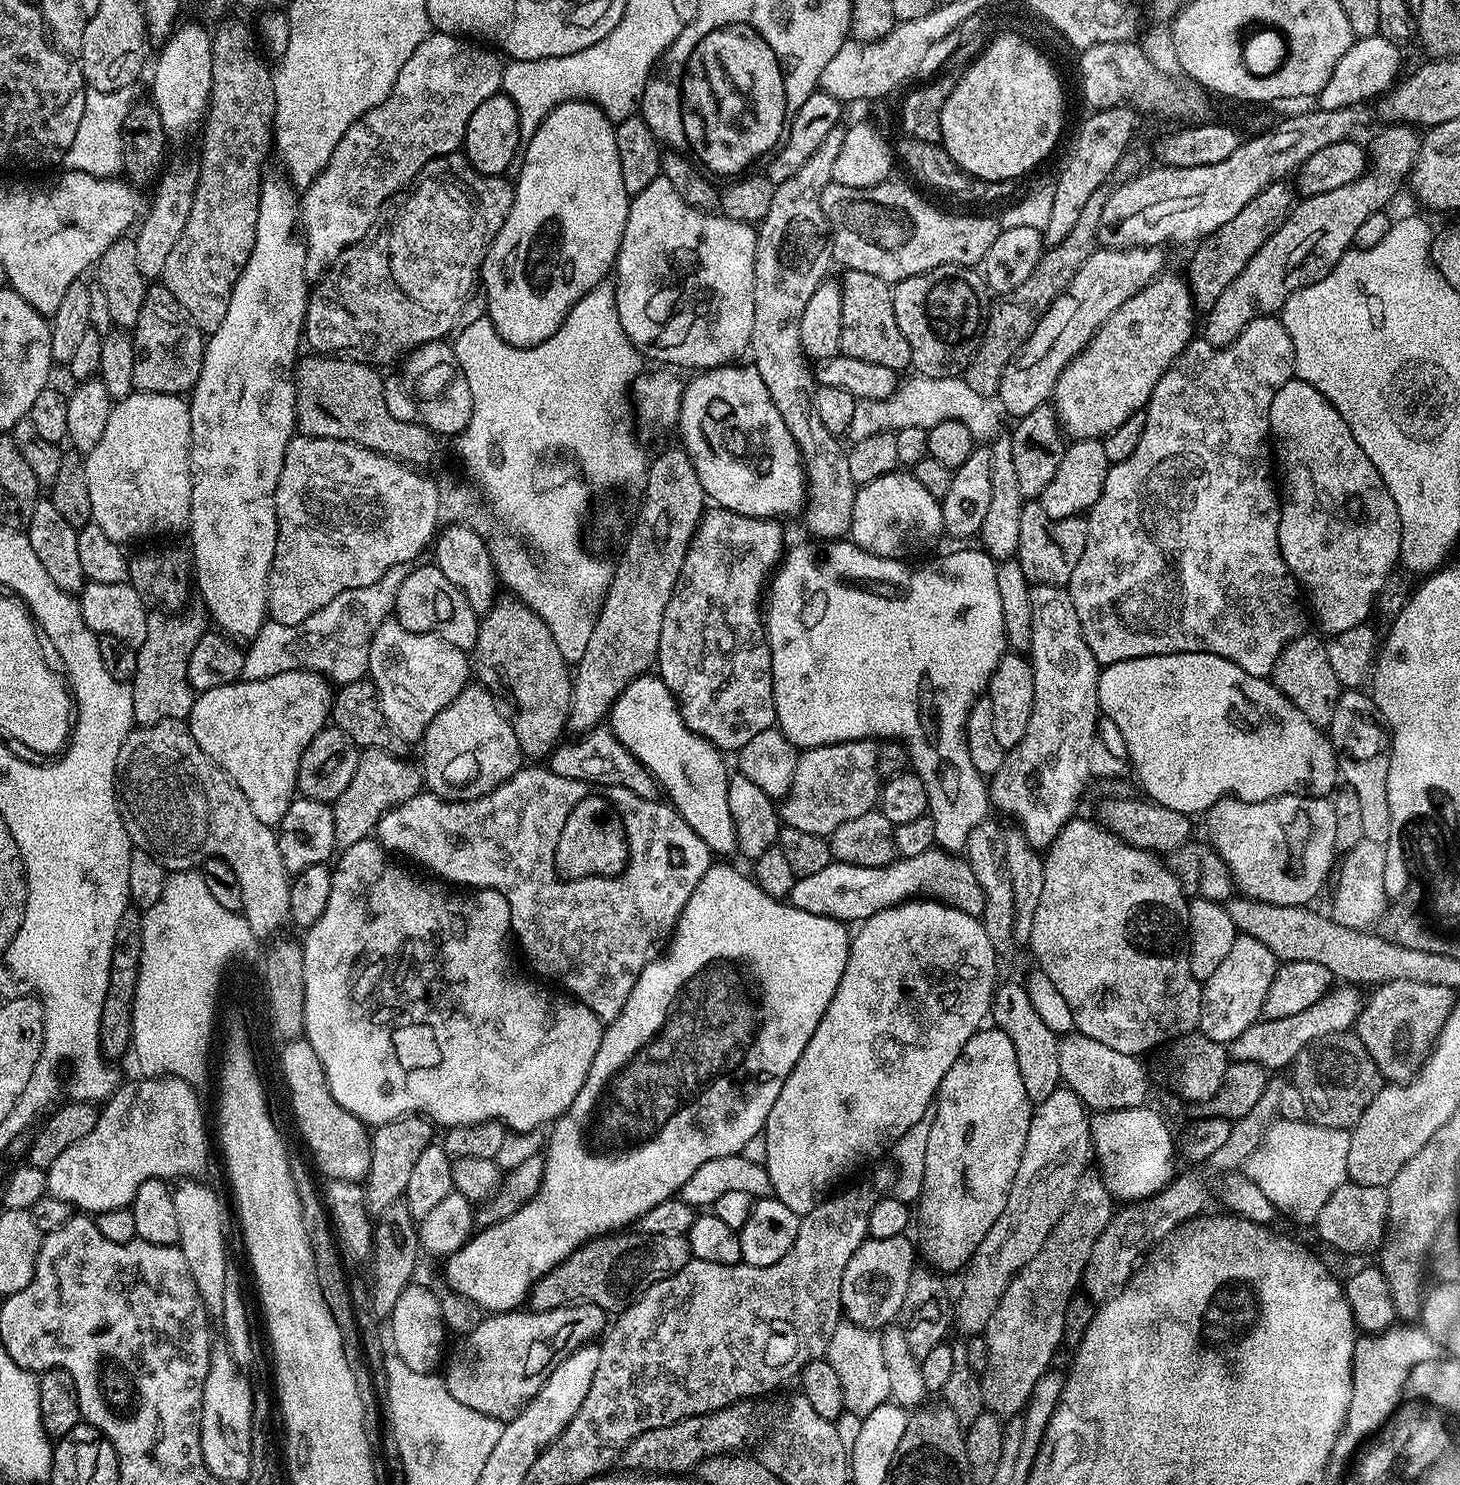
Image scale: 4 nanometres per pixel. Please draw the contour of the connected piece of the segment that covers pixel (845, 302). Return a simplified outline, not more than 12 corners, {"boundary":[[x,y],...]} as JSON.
{"boundary":[[848,268],[840,285],[840,352],[897,370],[910,342],[893,285]]}

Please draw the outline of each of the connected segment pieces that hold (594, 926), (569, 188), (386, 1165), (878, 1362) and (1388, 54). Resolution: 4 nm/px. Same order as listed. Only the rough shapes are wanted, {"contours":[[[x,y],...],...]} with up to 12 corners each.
{"contours":[[[569,780],[421,790],[374,836],[489,888],[537,977],[620,1013],[714,863],[671,804],[606,796],[618,876],[554,877]],[[567,100],[527,137],[484,256],[487,317],[541,344],[626,230],[613,121]],[[403,1116],[371,1133],[364,1196],[379,1214],[403,1197],[434,1125]],[[837,1323],[827,1362],[856,1418],[890,1400],[881,1337]],[[1379,34],[1353,39],[1319,107],[1351,108],[1391,89],[1400,51]]]}

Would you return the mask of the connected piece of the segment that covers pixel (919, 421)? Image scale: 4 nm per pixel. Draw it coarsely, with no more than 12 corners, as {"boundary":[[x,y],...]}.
{"boundary":[[959,375],[901,379],[857,400],[846,436],[957,420],[973,441],[1001,435],[1001,409]]}

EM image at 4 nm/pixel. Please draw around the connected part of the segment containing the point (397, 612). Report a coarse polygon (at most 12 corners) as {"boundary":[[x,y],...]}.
{"boundary":[[428,562],[405,575],[394,619],[476,646],[466,594]]}

